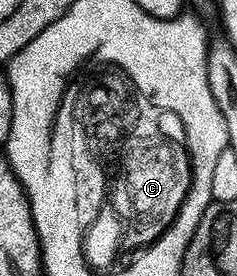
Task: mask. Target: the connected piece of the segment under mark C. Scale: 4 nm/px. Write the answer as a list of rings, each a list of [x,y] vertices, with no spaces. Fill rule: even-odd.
[[[166,135],[151,136],[150,145],[124,154],[118,165],[118,178],[112,181],[116,191],[112,209],[122,220],[121,228],[125,232],[127,246],[145,247],[151,241],[158,240],[159,235],[174,221],[190,189],[190,158],[186,146],[181,140],[170,139]]]

